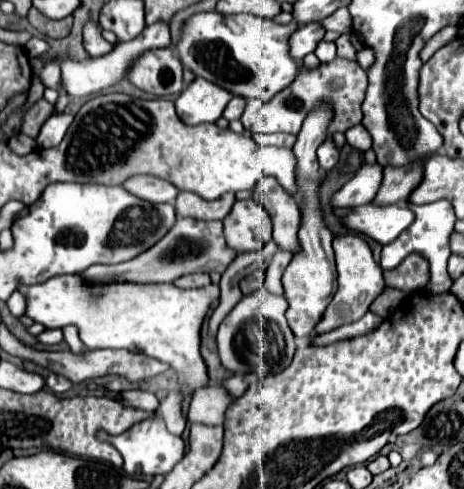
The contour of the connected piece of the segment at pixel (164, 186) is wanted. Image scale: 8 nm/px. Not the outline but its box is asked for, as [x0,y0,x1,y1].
[121,175,179,203]

